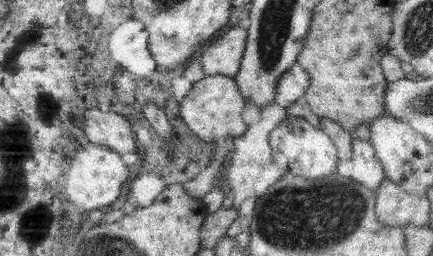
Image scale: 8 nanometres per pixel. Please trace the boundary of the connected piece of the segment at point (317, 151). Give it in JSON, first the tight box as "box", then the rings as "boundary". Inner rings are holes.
{"box":[269,115,340,179],"boundary":[[[287,115],[270,132],[269,146],[273,161],[282,170],[282,173],[305,177],[306,179],[318,179],[332,175],[337,171],[336,163],[340,160],[337,156],[337,147],[332,140],[319,127],[315,128],[304,118]]]}

